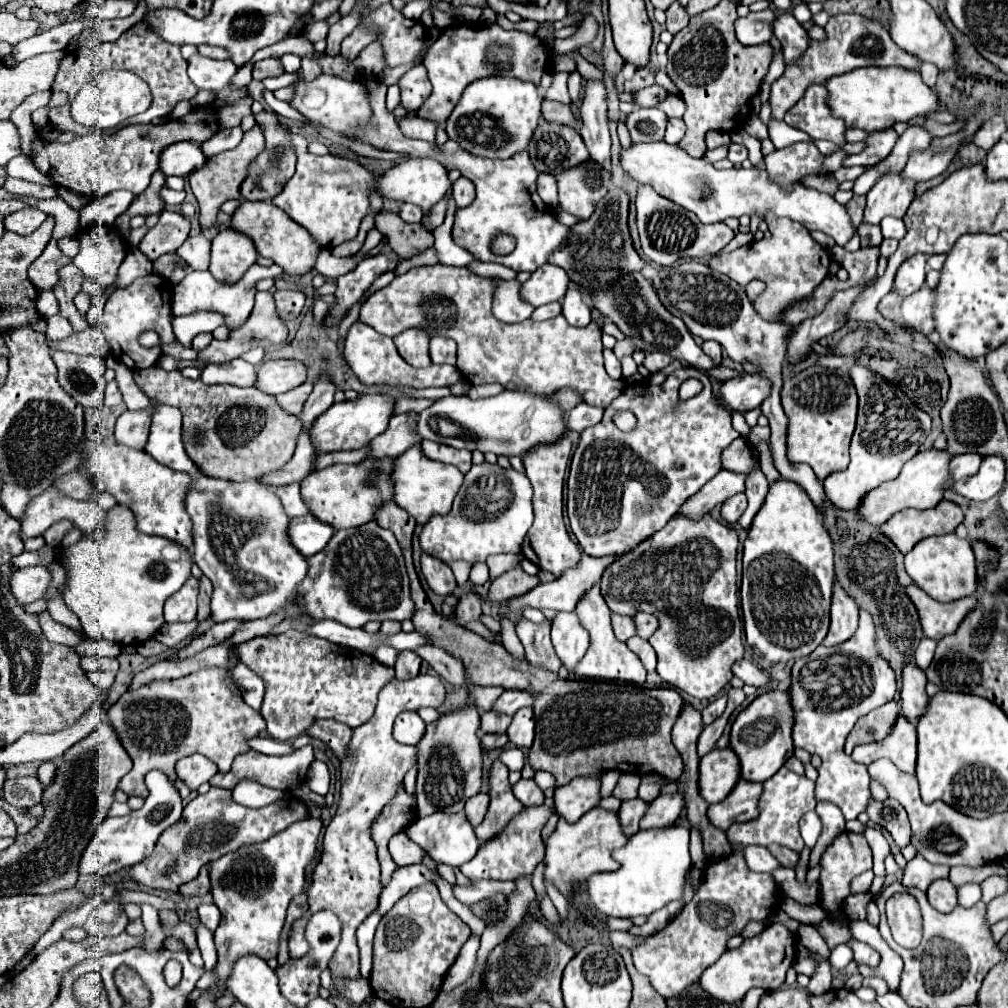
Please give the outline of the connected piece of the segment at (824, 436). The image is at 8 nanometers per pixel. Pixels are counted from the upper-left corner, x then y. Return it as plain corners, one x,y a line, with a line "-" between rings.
809,367
783,383
781,403
789,417
787,457
791,463
807,463
823,481
829,473
843,471
849,463
849,443
857,419
857,393
843,369

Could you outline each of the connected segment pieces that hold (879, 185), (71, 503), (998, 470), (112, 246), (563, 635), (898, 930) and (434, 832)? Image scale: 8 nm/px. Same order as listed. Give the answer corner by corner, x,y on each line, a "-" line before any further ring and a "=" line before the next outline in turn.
883,173
867,193
865,223
881,223
883,217
903,217
915,197
915,185
911,179
903,179
901,173
=
51,487
27,505
21,521
21,539
43,535
53,523
63,519
75,523
83,533
91,535
103,527
107,517
107,513
95,503
69,499
=
987,455
981,459
981,467
973,477
965,481
957,481
953,489
971,499
971,501
987,501
995,497
1005,483
1005,459
999,455
=
93,227
91,231
79,235
79,243
81,251
73,263
85,277
97,283
101,291
105,291
109,285
113,285
117,269
127,255
125,239
105,227
=
557,613
551,629
553,647
563,665
573,671
589,647
589,635
575,613
=
897,893
886,902
886,916
891,924
893,939
909,949
915,949
921,943
923,927
919,915
919,903
911,893
=
433,813
429,817
417,819
413,825
409,825
405,829
405,833
419,843
419,847
435,861
435,863
445,863
449,867
461,867
463,863
471,861
475,851
479,849
479,841
475,837
475,831
471,827
471,823
465,819
463,813

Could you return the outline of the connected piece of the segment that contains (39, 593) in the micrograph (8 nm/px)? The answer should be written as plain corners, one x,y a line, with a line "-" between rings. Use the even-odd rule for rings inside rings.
27,567
19,569
11,575
11,593
15,595
19,605
33,603
43,597
51,583
51,573
47,567

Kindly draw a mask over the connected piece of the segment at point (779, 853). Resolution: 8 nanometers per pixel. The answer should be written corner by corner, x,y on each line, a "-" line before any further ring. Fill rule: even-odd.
771,845
771,847
769,847
769,851
771,851
775,857
779,857
779,861
781,861
781,865
783,865
783,867
791,867
791,869
795,869
795,867
797,867
797,863
799,863
799,853
795,853
795,851
787,849
787,847

